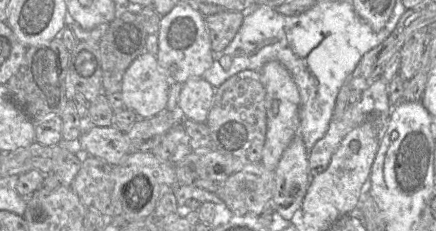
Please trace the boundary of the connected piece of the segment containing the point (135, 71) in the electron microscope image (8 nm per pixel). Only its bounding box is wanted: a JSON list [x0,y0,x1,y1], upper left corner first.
[124,51,169,119]

